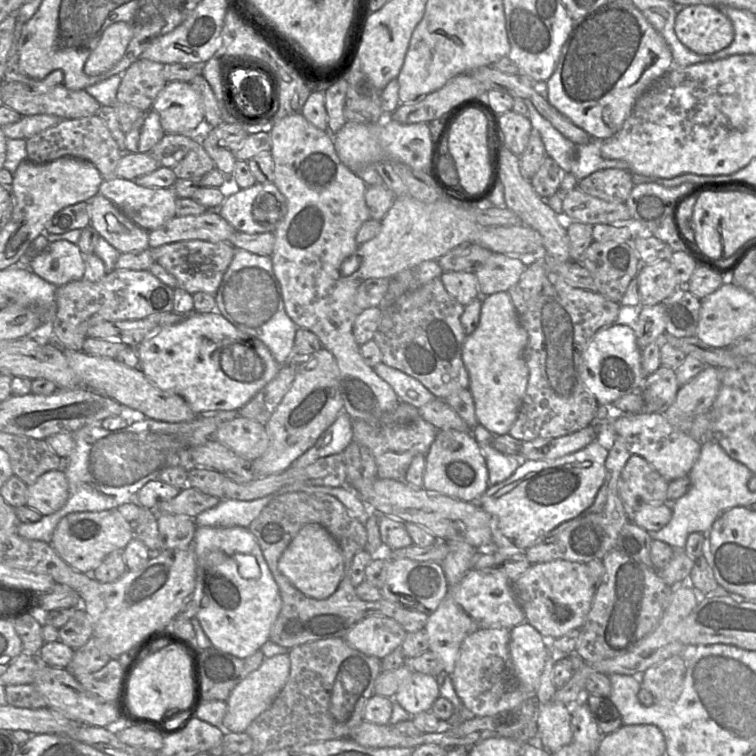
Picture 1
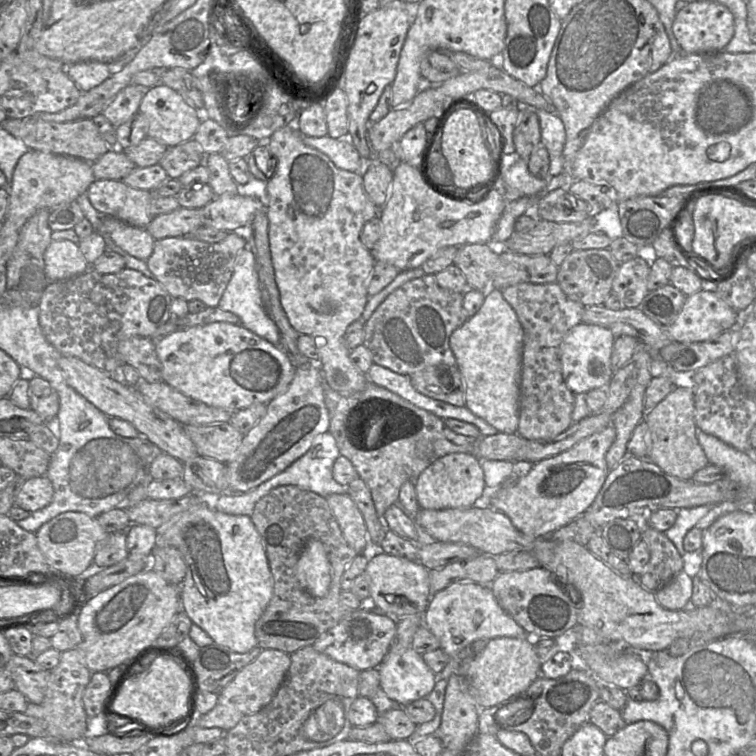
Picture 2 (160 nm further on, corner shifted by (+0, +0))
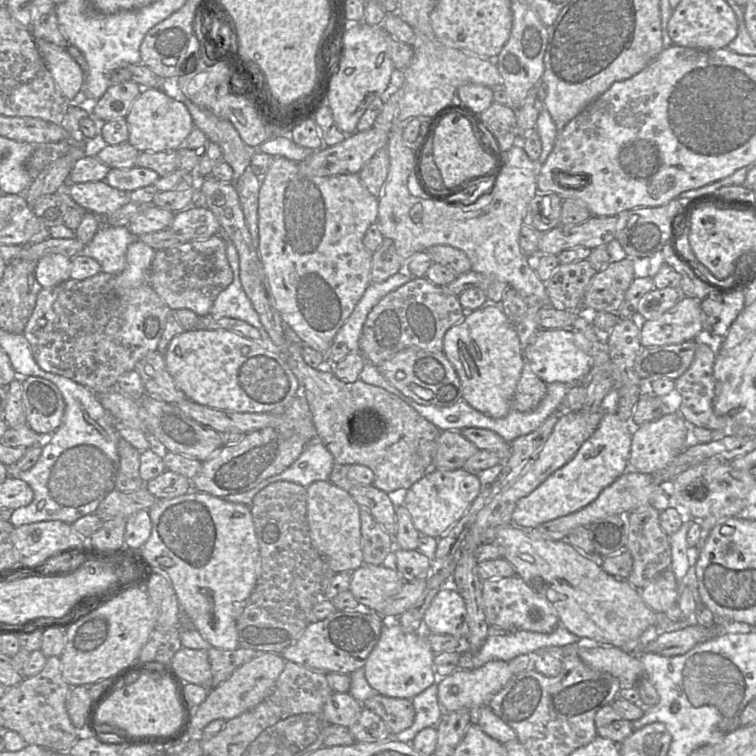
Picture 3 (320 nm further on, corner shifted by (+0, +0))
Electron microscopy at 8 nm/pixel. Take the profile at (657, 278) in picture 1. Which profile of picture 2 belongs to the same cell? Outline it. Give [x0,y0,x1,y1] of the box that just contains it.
[612,256,651,308]

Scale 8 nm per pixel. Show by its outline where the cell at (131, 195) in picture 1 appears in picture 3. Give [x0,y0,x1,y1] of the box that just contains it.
[66,180,130,219]

